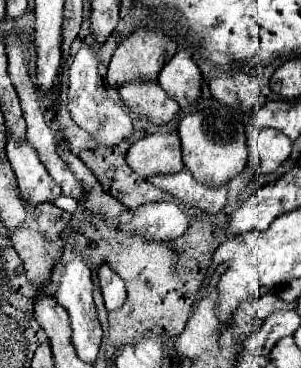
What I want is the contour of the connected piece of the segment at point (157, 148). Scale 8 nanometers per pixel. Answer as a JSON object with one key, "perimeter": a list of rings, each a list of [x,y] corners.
{"perimeter":[[[147,134],[139,142],[131,144],[127,152],[127,164],[141,178],[155,174],[171,174],[185,168],[181,160],[181,142],[173,134]]]}

